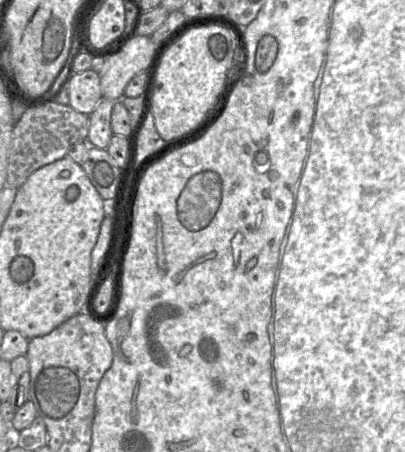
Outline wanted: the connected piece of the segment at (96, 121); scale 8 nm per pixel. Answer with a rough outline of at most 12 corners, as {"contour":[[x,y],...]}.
{"contour":[[103,98],[89,115],[87,143],[107,149],[114,101]]}

